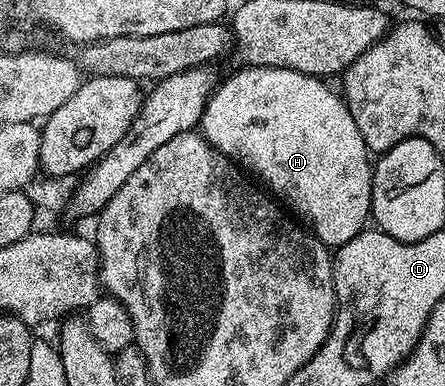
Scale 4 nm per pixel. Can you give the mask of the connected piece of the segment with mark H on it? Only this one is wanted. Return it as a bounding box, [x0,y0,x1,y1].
[198,67,373,247]

